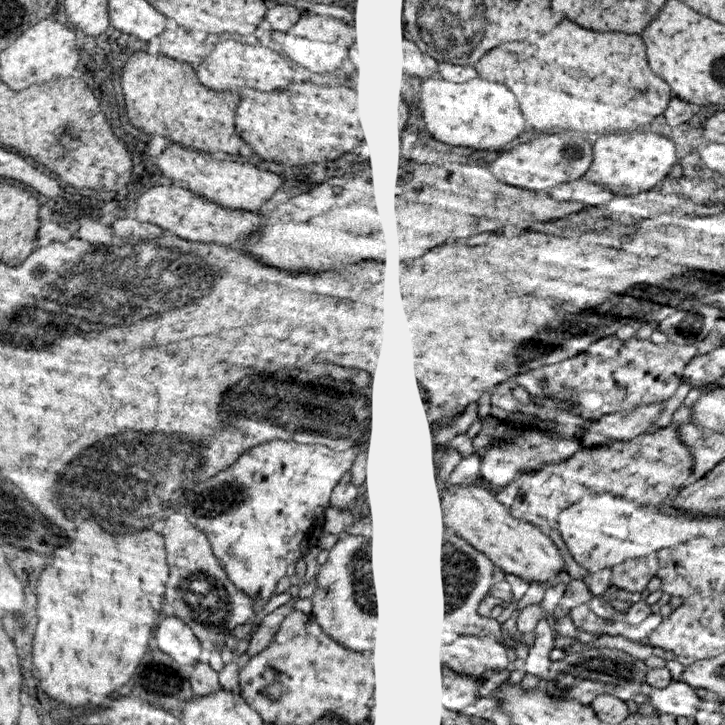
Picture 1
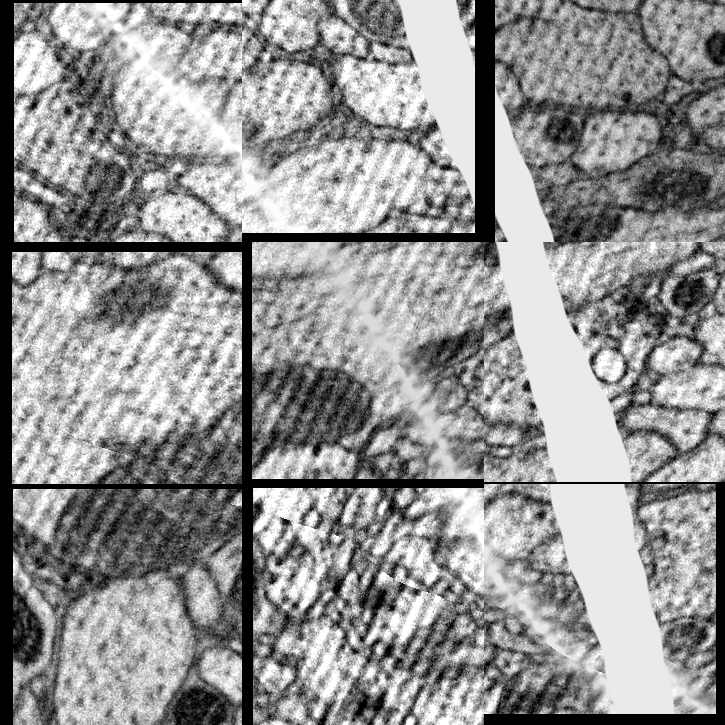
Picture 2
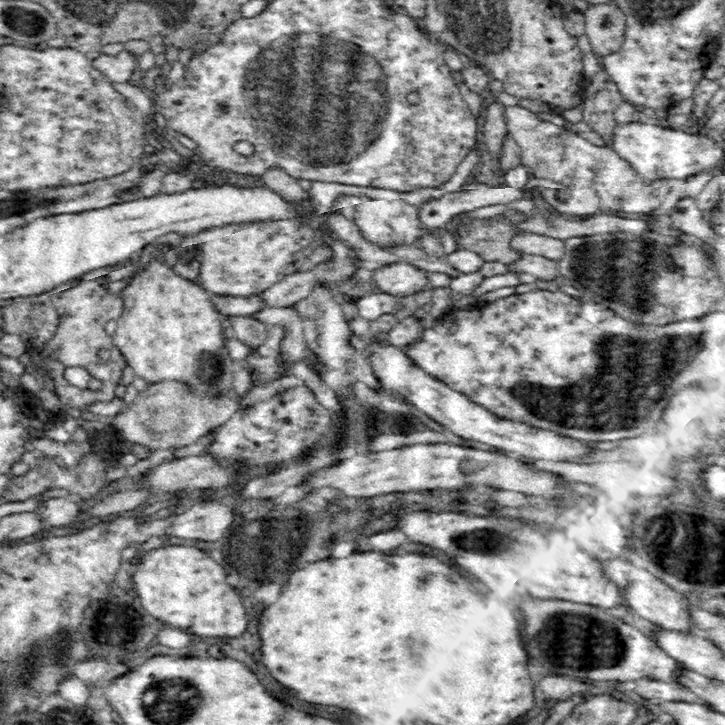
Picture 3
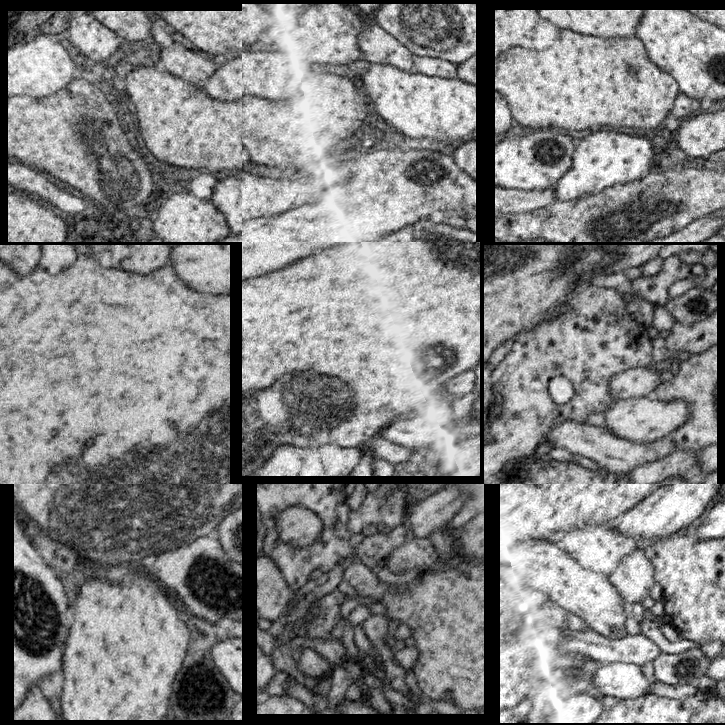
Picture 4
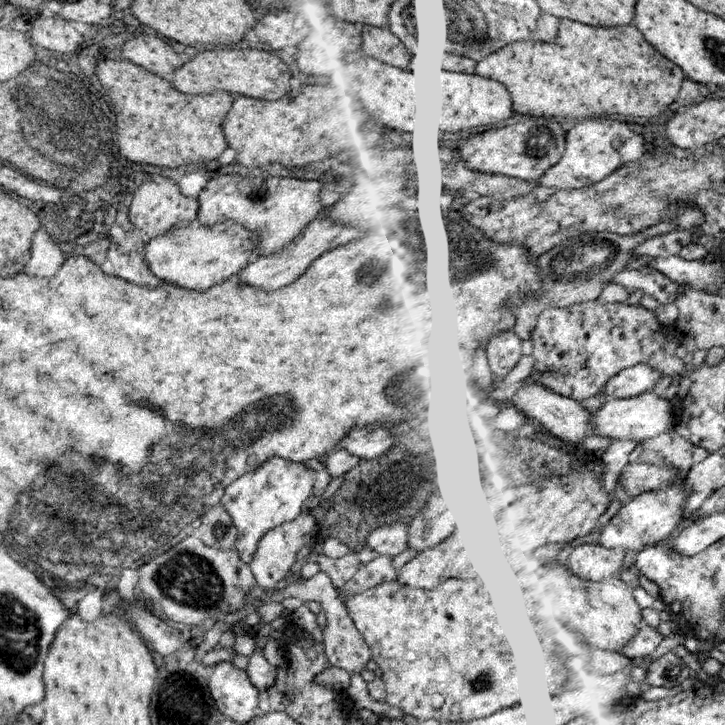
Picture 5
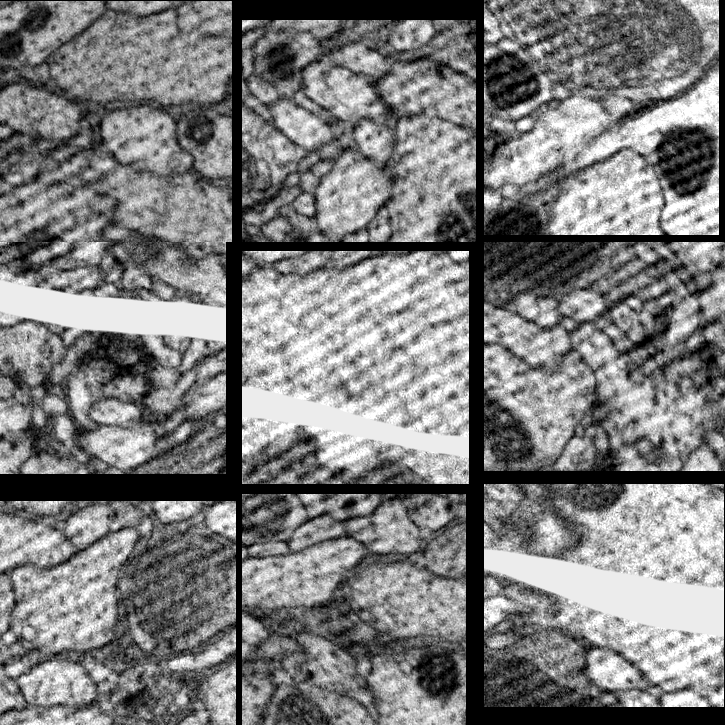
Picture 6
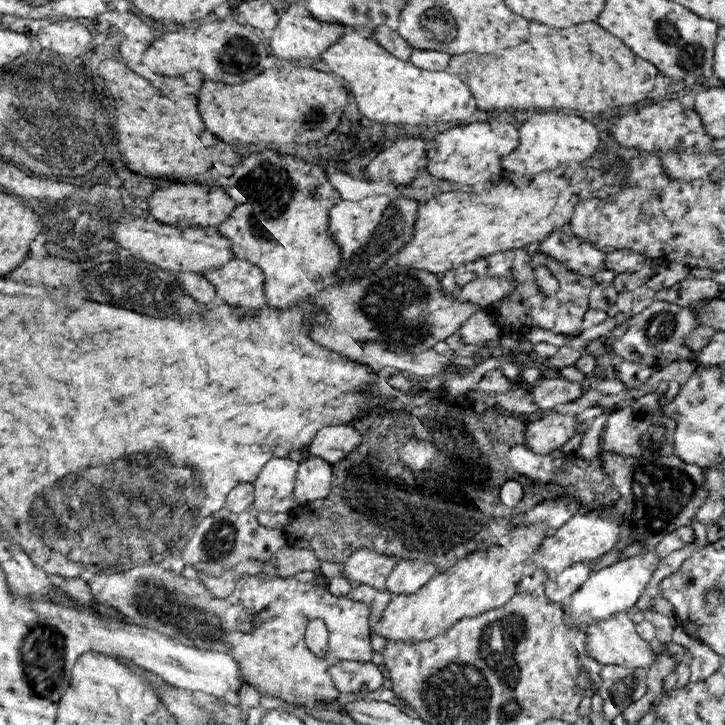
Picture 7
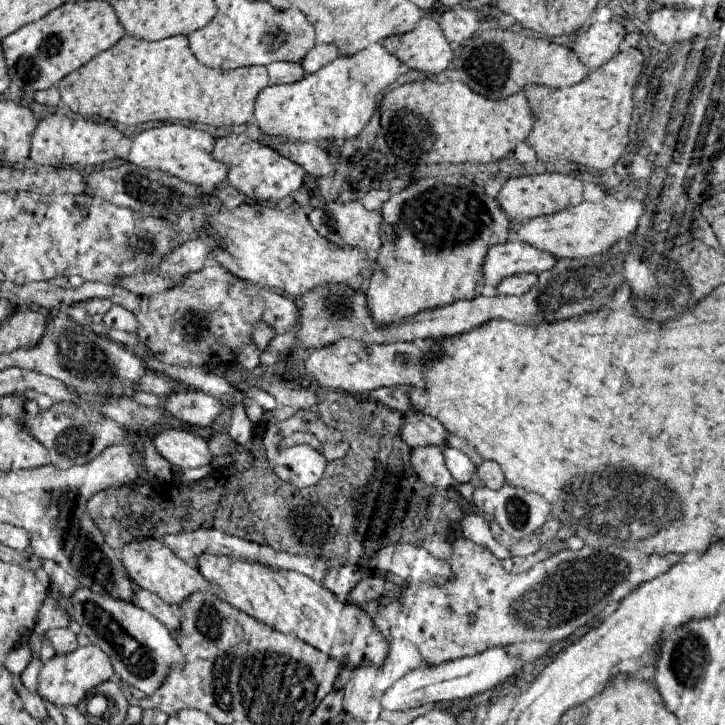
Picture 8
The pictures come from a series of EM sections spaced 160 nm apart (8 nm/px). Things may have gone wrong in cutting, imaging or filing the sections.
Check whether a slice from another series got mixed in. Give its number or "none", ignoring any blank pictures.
3

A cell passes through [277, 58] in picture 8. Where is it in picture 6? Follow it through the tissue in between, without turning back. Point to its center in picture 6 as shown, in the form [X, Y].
[253, 510]

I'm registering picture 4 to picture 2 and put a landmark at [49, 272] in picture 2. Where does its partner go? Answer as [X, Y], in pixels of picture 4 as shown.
[58, 263]

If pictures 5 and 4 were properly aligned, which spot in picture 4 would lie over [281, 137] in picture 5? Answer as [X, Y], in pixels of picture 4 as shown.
[285, 138]

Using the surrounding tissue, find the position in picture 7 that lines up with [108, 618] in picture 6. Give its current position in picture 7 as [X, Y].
[138, 144]

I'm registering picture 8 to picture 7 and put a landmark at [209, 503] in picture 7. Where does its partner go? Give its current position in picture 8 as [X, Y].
[524, 490]

